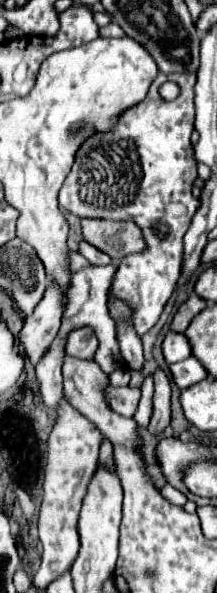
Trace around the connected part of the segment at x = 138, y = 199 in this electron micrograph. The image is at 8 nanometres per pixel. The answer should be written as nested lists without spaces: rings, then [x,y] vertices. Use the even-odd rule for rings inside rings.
[[[192,72],[157,74],[145,102],[127,110],[117,130],[95,134],[81,146],[59,192],[59,206],[79,218],[133,220],[139,228],[145,228],[145,250],[121,260],[111,284],[111,292],[133,306],[133,324],[139,336],[157,324],[177,288],[183,272],[183,236],[201,206],[191,194],[197,180],[197,158],[191,146],[195,83],[196,74]],[[165,80],[181,86],[181,94],[173,102],[161,100],[157,92]]]

